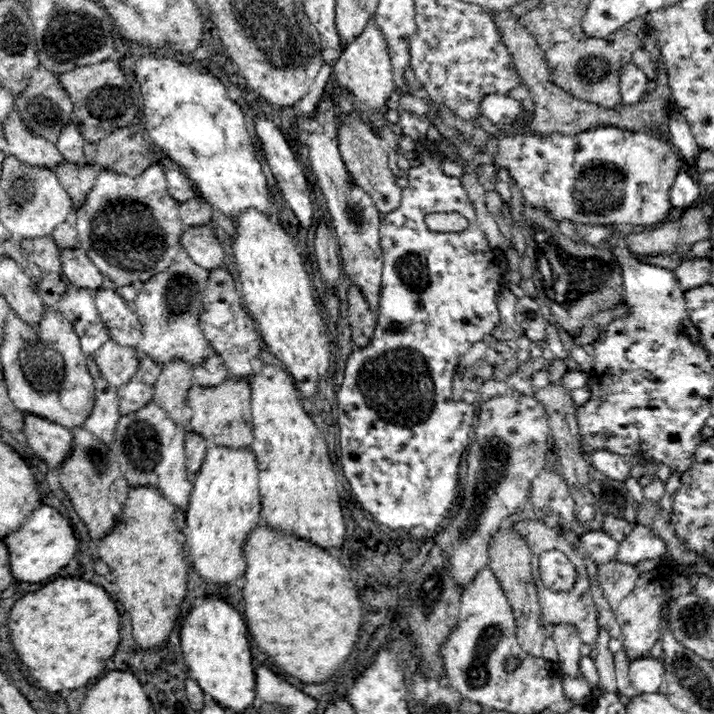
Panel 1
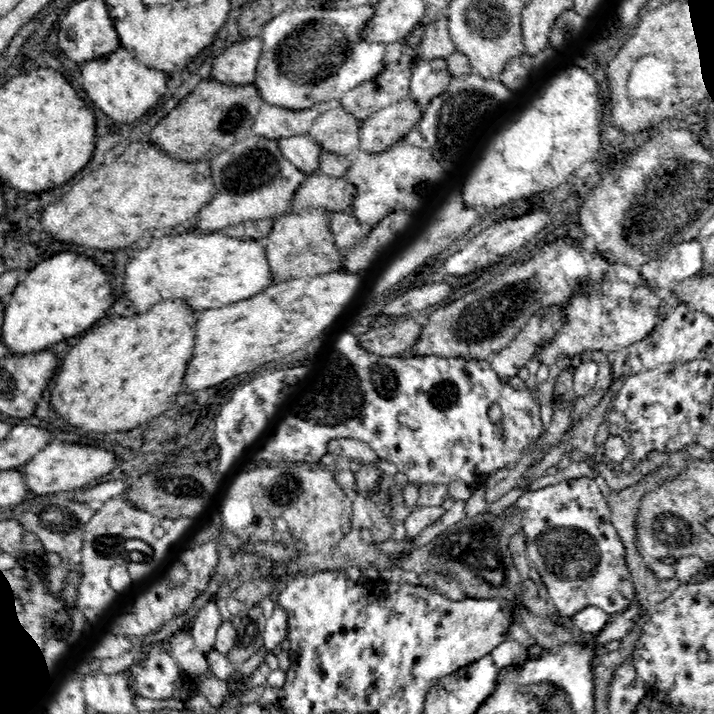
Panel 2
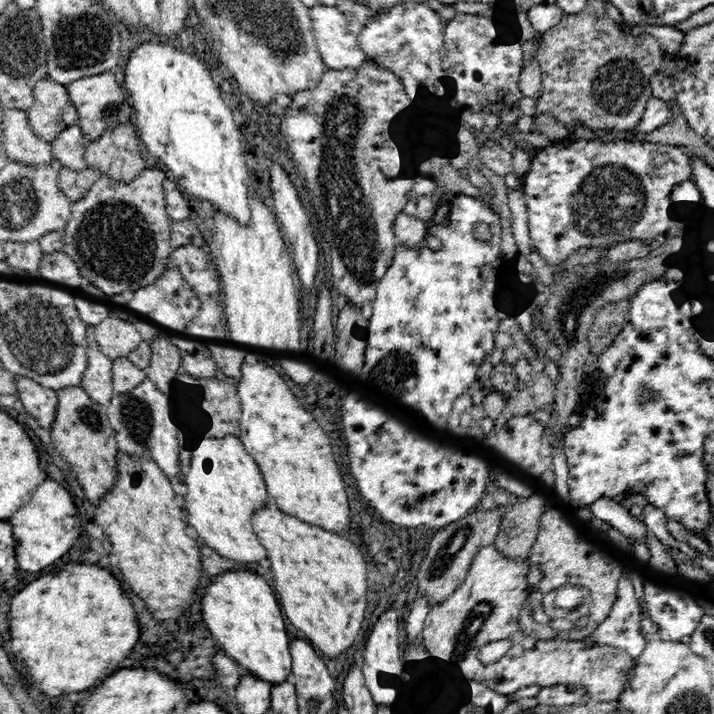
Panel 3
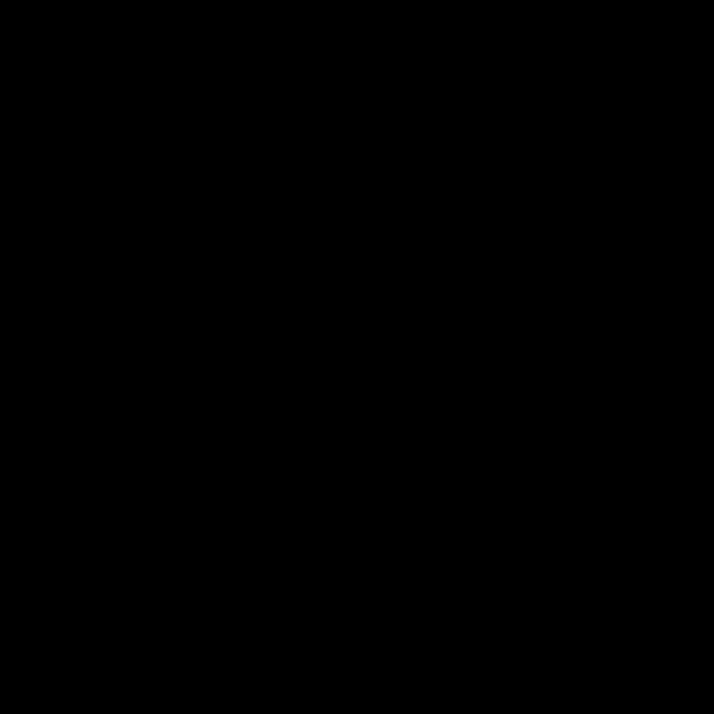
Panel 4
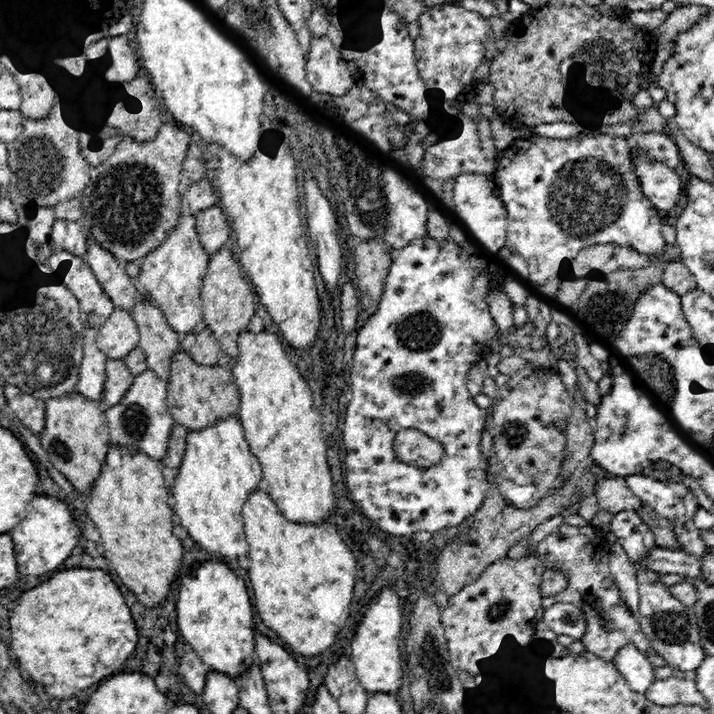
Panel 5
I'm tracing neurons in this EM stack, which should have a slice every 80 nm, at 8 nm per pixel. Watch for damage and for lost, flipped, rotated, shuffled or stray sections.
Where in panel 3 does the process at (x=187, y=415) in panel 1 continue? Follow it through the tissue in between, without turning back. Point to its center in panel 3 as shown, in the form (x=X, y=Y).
(x=168, y=357)

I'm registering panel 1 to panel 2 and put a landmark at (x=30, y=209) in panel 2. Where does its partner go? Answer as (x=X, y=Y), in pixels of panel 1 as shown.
(x=134, y=647)

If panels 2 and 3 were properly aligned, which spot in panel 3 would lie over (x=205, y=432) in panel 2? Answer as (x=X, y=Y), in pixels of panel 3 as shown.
(x=397, y=532)

